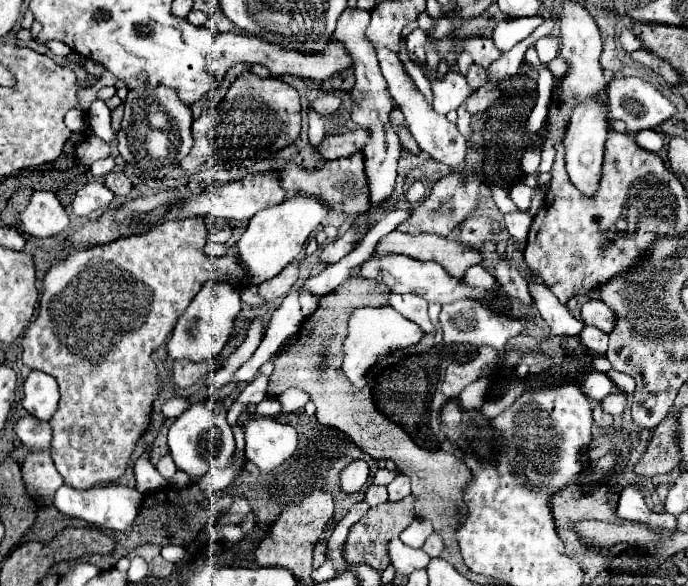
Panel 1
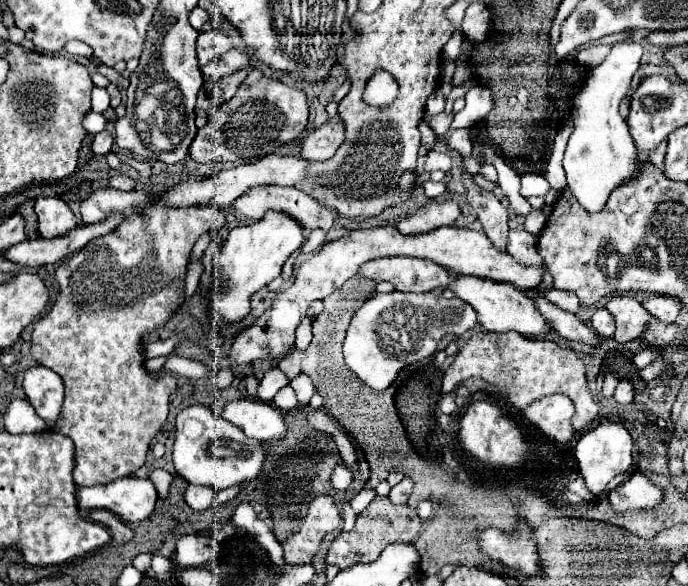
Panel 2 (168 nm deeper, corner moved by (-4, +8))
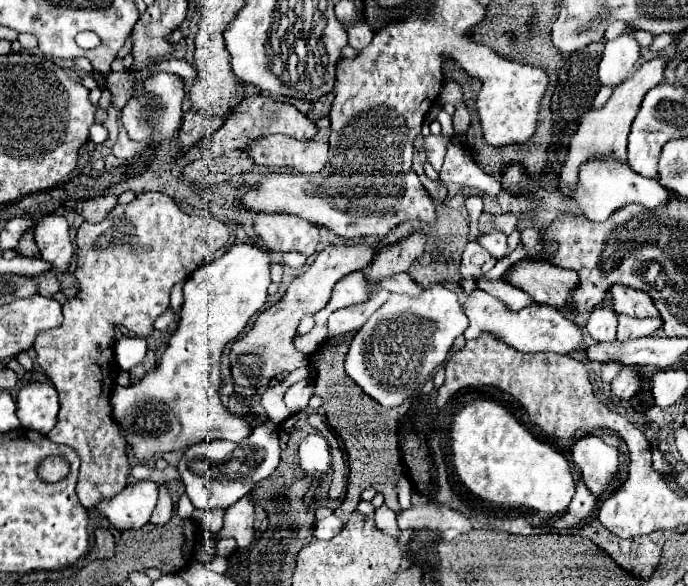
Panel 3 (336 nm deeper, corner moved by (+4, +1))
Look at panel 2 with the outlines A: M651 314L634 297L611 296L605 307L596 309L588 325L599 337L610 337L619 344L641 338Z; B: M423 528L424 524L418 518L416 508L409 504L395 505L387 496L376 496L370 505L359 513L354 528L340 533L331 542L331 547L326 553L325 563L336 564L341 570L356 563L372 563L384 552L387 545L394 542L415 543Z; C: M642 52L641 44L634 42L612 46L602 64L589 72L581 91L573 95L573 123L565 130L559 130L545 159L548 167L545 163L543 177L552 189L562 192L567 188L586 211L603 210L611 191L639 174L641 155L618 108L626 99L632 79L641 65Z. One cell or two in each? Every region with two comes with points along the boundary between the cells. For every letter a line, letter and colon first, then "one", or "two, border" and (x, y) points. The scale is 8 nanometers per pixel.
A: two, border (604, 308), (614, 320), (613, 337)
B: one
C: two, border (572, 123), (572, 130), (568, 135), (562, 158), (566, 187)

